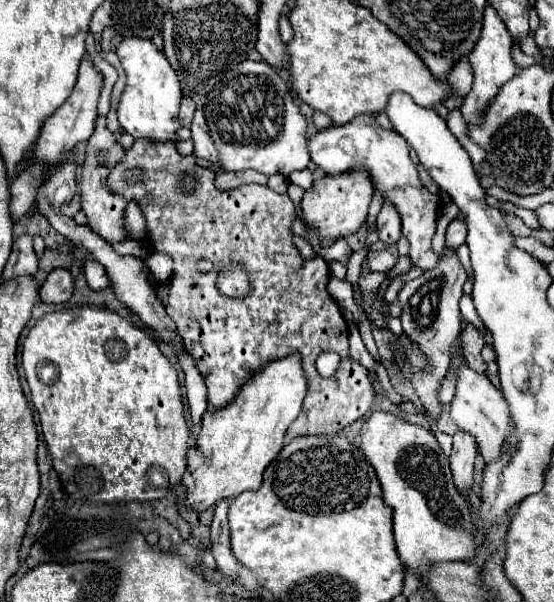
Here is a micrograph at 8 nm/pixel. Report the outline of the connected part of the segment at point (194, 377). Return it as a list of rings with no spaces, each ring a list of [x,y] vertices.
[[[188,353],[180,355],[180,367],[184,371],[184,381],[186,381],[186,401],[192,413],[194,423],[200,423],[204,411],[208,409],[208,401],[206,401],[206,385],[202,383],[202,377],[198,375],[194,361],[190,361]]]

